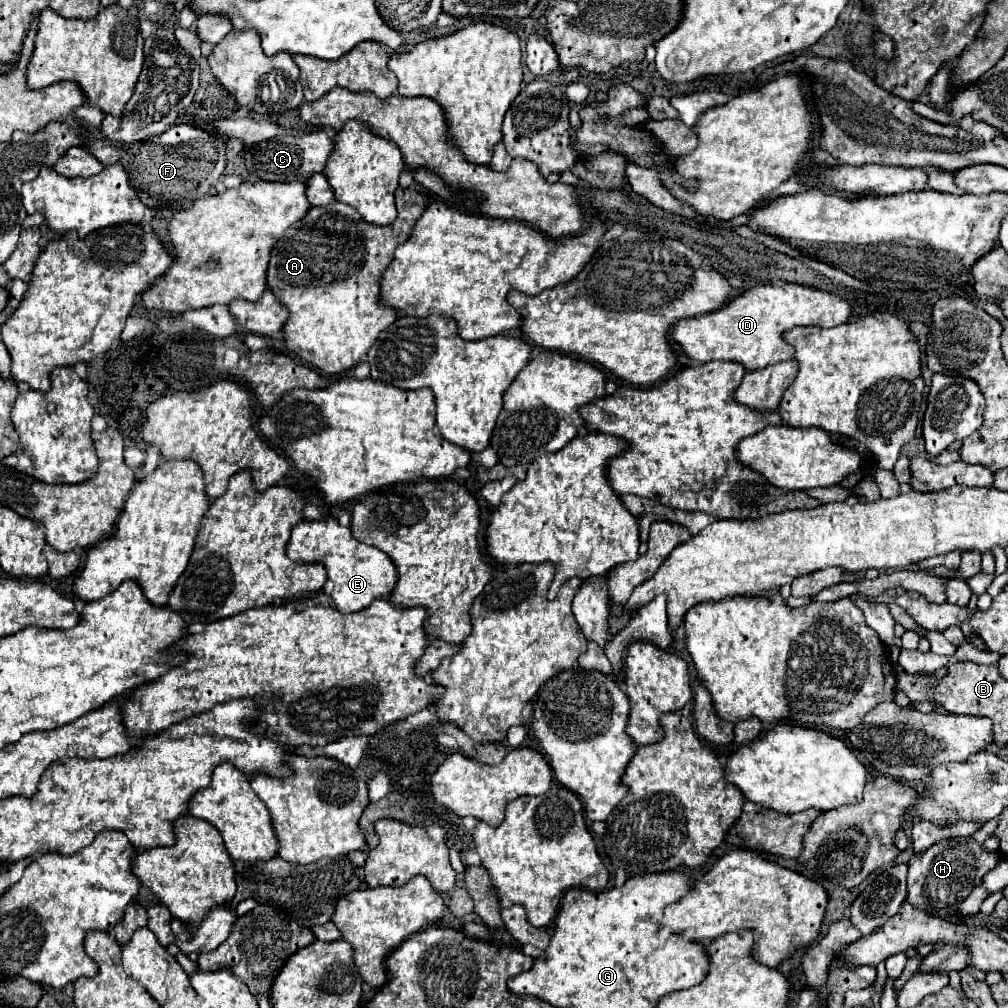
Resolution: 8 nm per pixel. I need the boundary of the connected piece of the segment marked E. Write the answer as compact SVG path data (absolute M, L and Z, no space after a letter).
M322 517L314 521L300 521L292 527L290 541L286 545L286 555L292 561L320 563L328 571L328 579L334 581L332 599L340 613L354 613L368 607L374 599L388 597L396 585L396 567L390 557L376 547L356 541L350 527L338 525L334 517Z

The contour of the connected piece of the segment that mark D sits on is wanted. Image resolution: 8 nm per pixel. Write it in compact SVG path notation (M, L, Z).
M756 285L738 295L718 311L706 313L702 317L682 319L672 329L672 339L682 347L684 355L696 361L732 361L740 363L746 371L764 369L780 361L792 359L794 349L784 343L782 333L796 325L816 325L816 327L836 327L848 321L850 305L826 291L806 287L806 285Z

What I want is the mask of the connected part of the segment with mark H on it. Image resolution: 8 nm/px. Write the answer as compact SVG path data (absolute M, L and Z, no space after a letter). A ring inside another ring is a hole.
M972 837L942 839L930 849L916 853L908 861L908 901L918 909L930 911L942 919L954 917L958 905L970 895L970 891L982 883L982 877L994 869L1000 861L998 853L986 851Z

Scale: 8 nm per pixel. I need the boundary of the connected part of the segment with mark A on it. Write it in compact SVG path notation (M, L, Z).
M398 187L394 197L398 217L392 225L384 229L366 223L354 207L338 201L322 207L310 207L306 217L302 217L302 221L286 229L286 233L280 237L280 241L276 241L270 253L266 285L278 297L278 301L288 309L288 321L282 329L284 343L294 355L298 355L302 361L314 365L326 375L336 375L352 369L360 361L360 357L368 353L370 345L374 345L378 333L394 323L394 309L378 305L378 293L380 293L378 283L384 269L390 265L396 245L408 239L414 223L426 209L424 197L414 189Z

